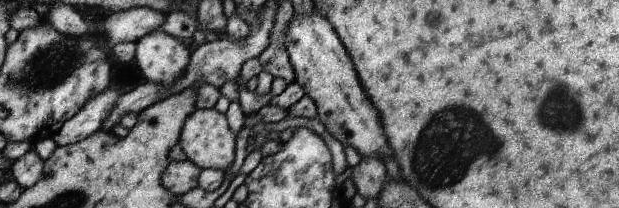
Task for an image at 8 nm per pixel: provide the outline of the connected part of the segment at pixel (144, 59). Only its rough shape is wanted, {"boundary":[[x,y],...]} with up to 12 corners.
{"boundary":[[152,32],[134,61],[148,82],[168,89],[190,58],[175,37]]}

